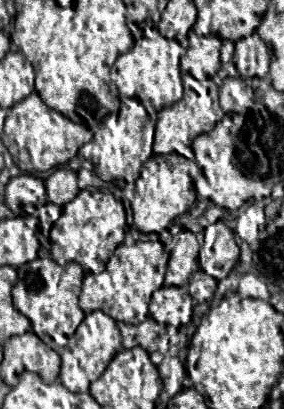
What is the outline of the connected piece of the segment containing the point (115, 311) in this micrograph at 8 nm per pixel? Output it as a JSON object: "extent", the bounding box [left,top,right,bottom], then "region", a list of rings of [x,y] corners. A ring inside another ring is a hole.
{"extent":[80,242,168,324],"region":[[[134,242],[132,246],[120,244],[110,256],[102,274],[86,274],[80,292],[80,308],[84,310],[84,314],[102,310],[114,320],[126,324],[144,322],[144,318],[148,316],[148,302],[152,292],[164,284],[166,264],[168,254],[164,252],[162,242]]]}

